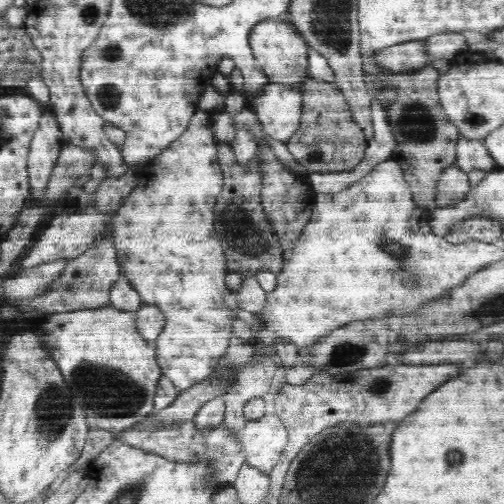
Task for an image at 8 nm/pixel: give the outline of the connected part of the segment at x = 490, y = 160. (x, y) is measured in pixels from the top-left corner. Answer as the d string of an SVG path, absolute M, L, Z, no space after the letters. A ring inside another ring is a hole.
M460 134L457 140L457 161L455 164L462 170L469 172L481 169L489 172L497 167L495 158L480 138L466 138Z

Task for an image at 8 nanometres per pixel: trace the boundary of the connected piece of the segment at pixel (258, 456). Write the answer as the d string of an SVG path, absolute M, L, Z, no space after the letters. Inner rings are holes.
M267 413L256 420L245 421L240 433L246 451L247 463L267 475L270 474L280 462L281 456L287 447L288 433L283 422L276 415Z

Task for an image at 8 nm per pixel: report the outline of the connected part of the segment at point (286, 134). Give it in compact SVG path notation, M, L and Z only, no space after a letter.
M270 82L261 94L262 96L247 101L247 106L257 113L270 138L287 144L301 124L304 106L302 94L298 90L286 90Z

